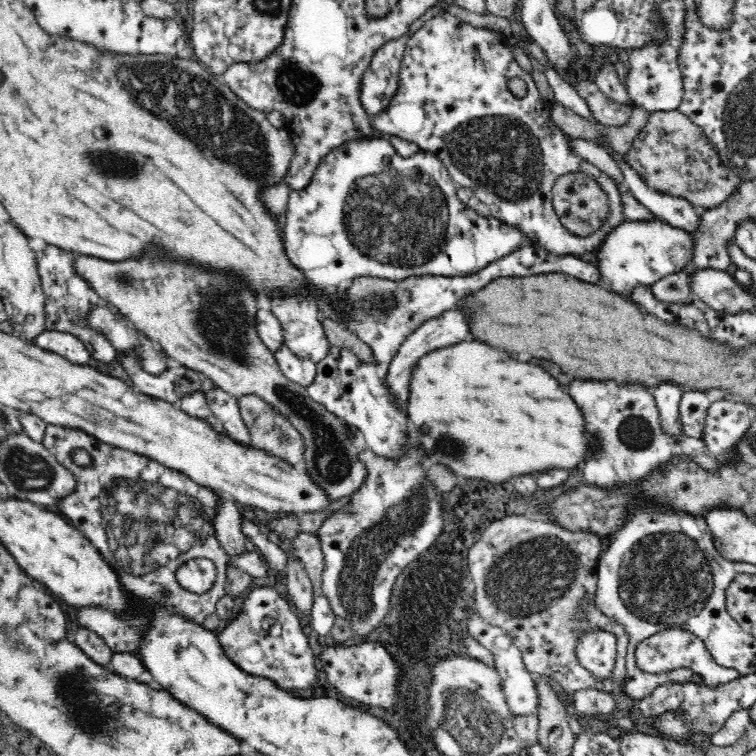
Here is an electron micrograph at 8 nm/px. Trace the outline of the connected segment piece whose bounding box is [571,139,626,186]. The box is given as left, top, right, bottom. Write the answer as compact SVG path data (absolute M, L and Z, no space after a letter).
M574 139L574 142L571 143L573 149L576 151L578 156L584 158L588 162L597 166L602 172L605 172L608 176L611 176L614 179L614 182L618 186L624 185L624 173L619 167L617 160L610 156L610 153L602 147L598 147L596 143L587 142L586 140Z

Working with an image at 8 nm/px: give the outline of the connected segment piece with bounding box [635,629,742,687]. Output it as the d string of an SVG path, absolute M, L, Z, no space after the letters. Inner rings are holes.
M682 629L665 630L640 641L636 647L635 657L637 665L644 673L664 674L685 667L692 669L698 682L708 687L718 687L742 678L740 672L735 669L724 668L716 663L702 640Z

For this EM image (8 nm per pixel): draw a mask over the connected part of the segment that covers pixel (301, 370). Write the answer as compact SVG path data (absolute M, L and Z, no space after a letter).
M284 343L273 353L280 370L293 383L307 387L317 375L317 366L309 360L296 356Z

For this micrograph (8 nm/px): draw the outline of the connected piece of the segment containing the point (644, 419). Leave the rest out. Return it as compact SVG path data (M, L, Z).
M575 378L569 384L568 394L584 413L586 430L602 440L602 450L596 448L596 452L584 464L586 484L613 491L626 484L636 484L638 480L651 479L654 473L667 467L676 446L672 437L668 437L660 427L660 415L652 390L644 390L642 386L636 386L636 383L620 387L612 380L590 381Z

